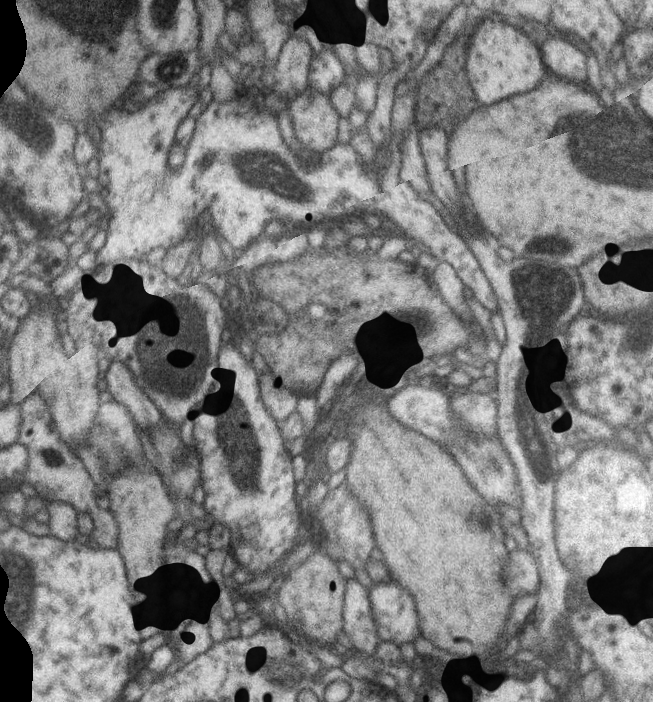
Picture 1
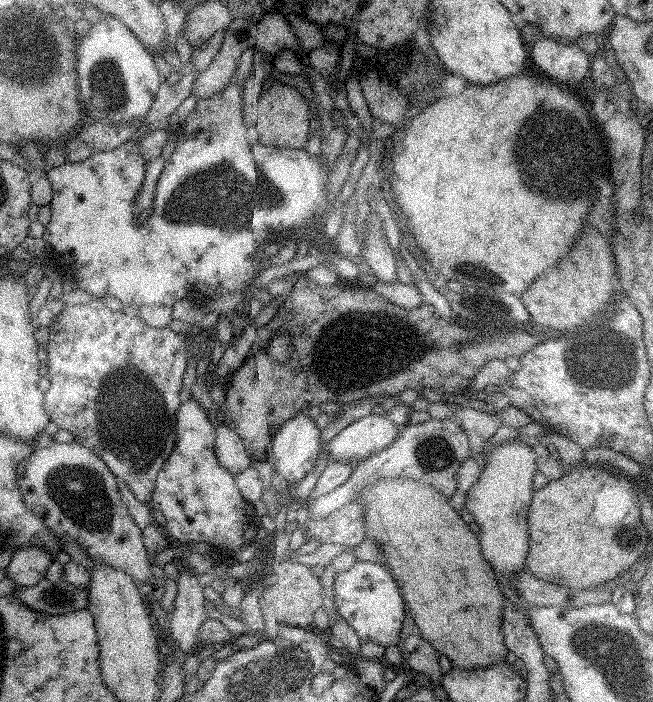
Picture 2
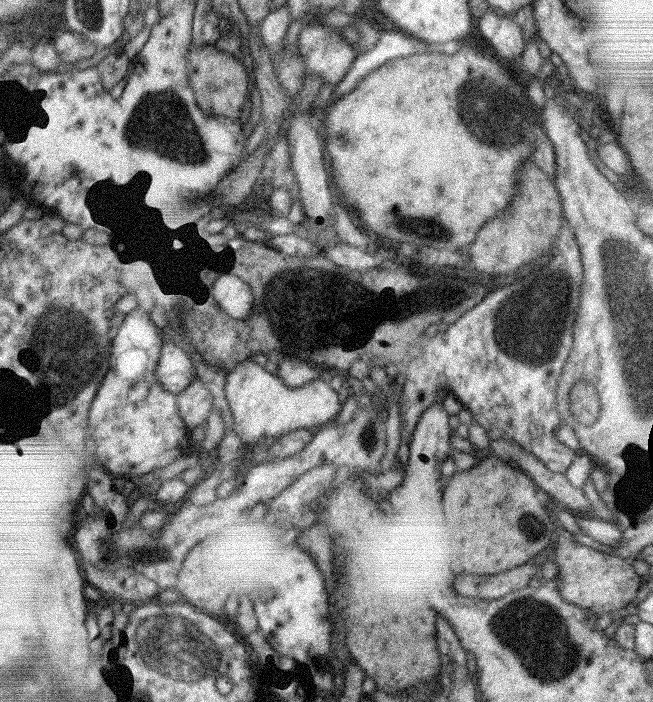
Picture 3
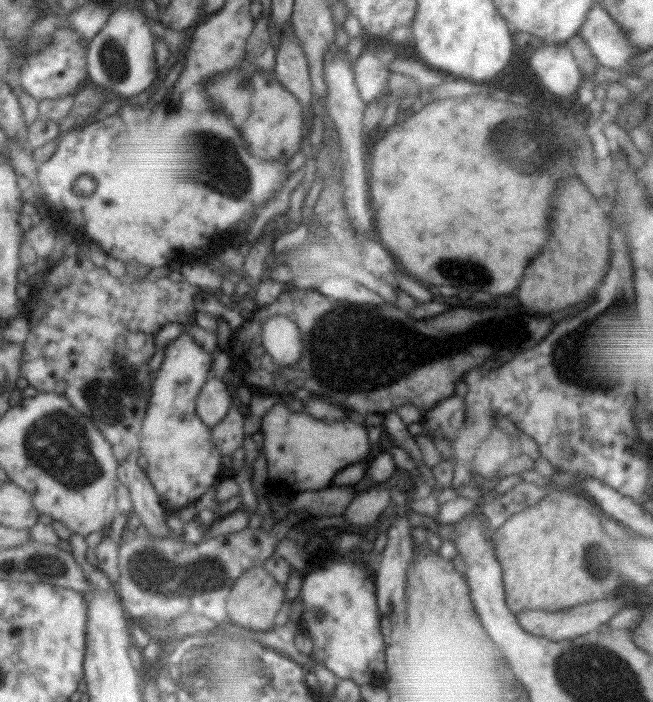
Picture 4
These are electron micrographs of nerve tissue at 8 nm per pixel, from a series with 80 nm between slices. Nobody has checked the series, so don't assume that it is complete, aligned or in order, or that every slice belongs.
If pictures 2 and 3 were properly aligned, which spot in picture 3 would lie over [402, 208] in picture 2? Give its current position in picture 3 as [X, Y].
[347, 166]

